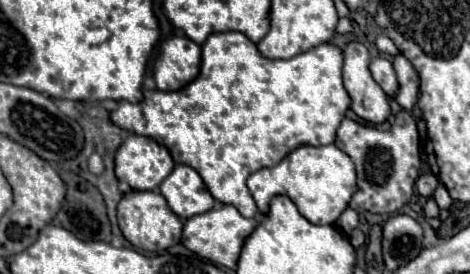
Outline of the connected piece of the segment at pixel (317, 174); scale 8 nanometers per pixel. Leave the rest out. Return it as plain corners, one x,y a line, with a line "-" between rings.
335,144
329,146
299,146
293,150
287,158
283,158
277,166
261,168
253,172
247,180
247,186
259,206
261,216
269,212
269,202
273,196
289,196
299,212
311,222
311,224
335,224
341,212
349,206
351,196
357,188
357,176
355,176
355,164
351,164
351,158
335,148

